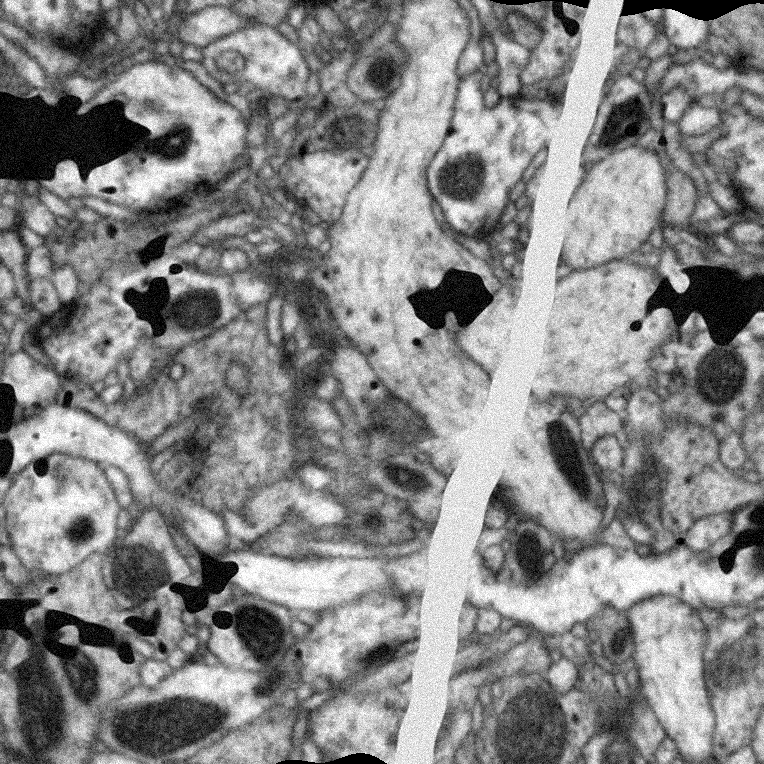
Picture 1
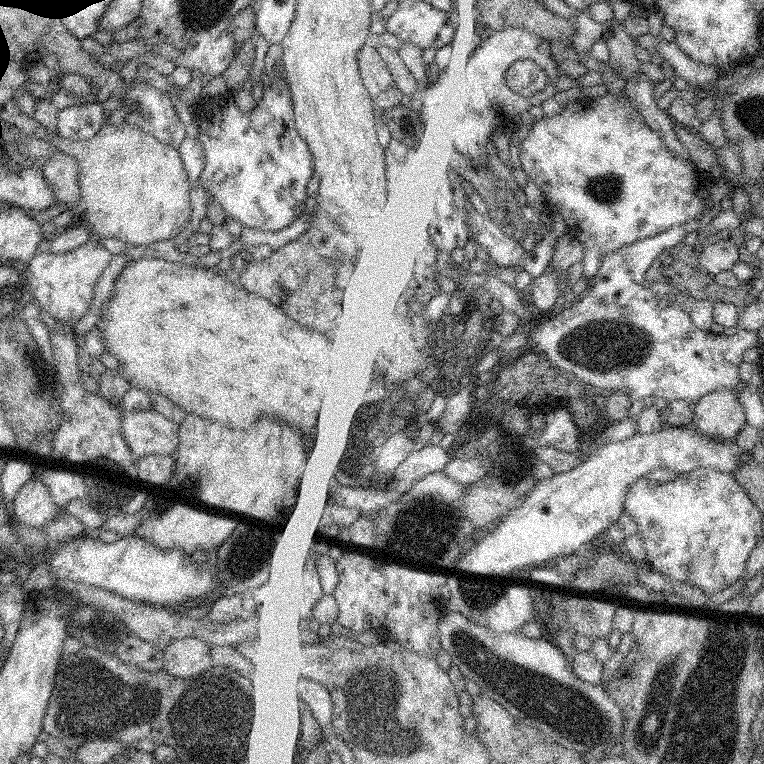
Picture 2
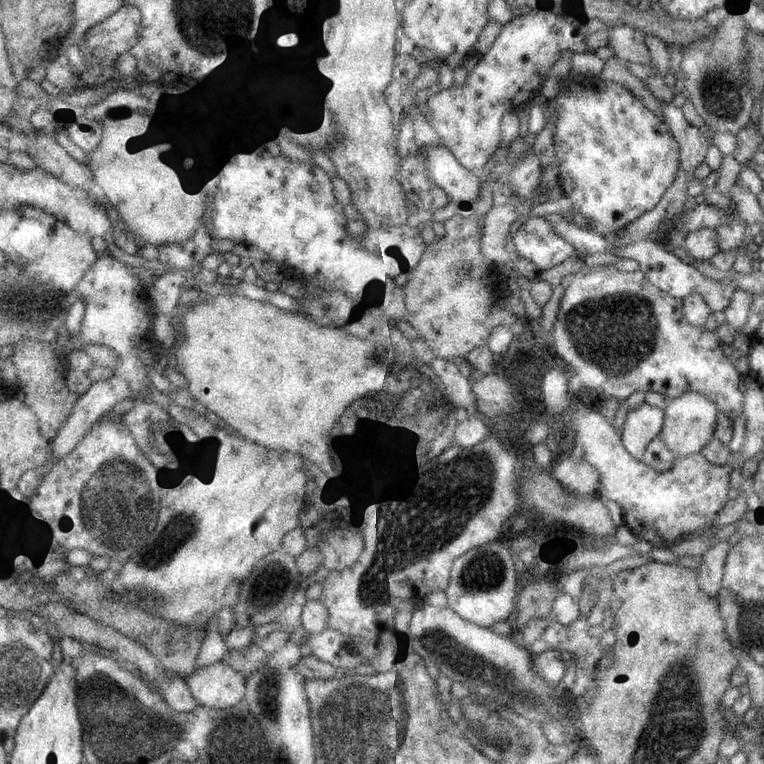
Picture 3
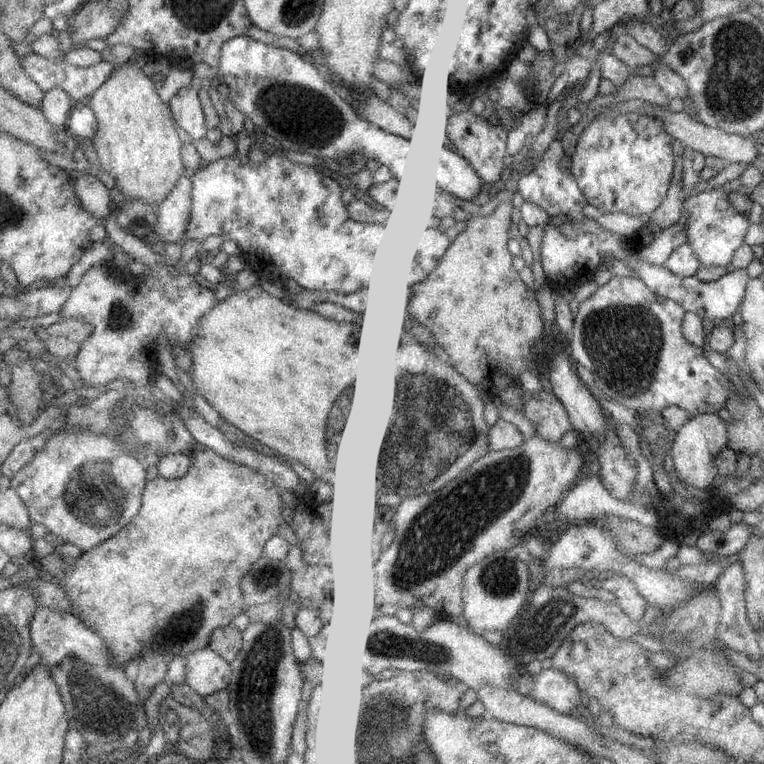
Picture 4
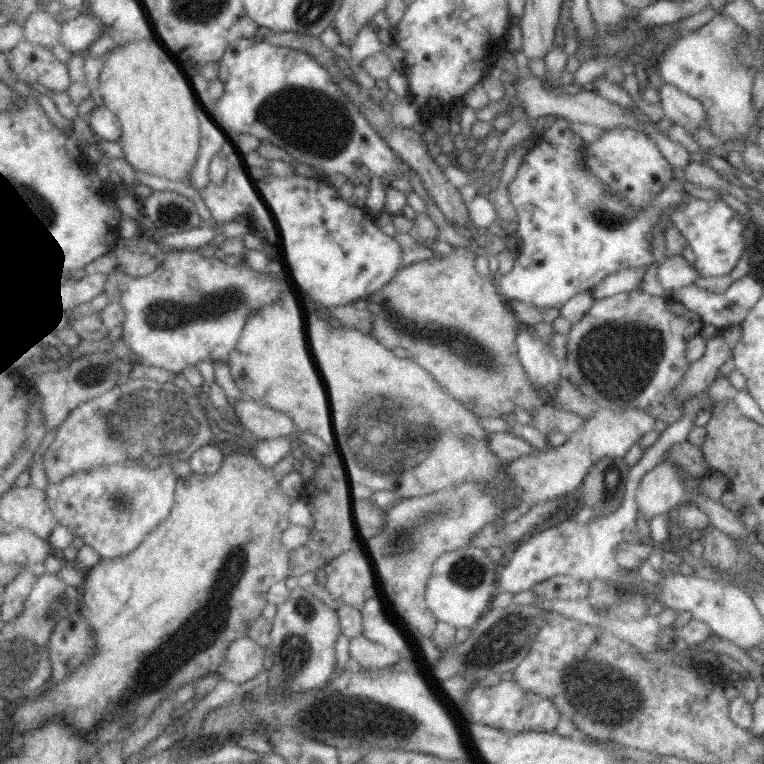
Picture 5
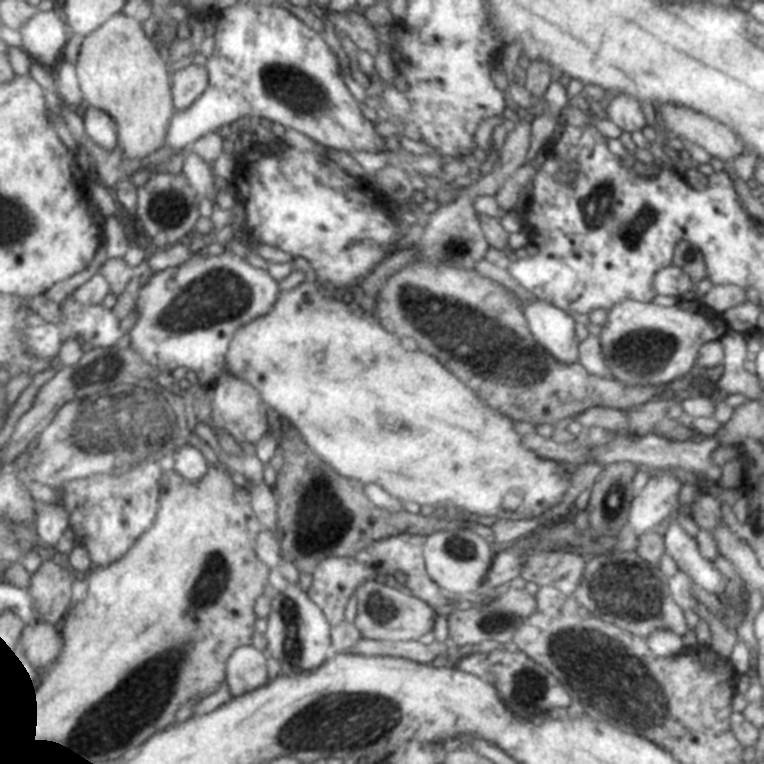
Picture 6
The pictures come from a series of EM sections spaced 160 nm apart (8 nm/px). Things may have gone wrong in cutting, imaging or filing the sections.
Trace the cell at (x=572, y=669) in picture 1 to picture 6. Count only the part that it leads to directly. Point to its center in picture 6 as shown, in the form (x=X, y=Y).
(x=248, y=670)

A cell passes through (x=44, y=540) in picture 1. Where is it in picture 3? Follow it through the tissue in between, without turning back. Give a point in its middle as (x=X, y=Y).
(x=660, y=508)

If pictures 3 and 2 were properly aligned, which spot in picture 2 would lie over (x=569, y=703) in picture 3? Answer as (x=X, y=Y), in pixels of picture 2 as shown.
(x=596, y=713)

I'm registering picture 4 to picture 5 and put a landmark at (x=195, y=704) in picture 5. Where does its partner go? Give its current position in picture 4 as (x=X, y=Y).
(x=167, y=705)

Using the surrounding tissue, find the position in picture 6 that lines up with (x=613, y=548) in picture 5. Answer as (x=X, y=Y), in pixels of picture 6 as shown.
(x=620, y=537)

